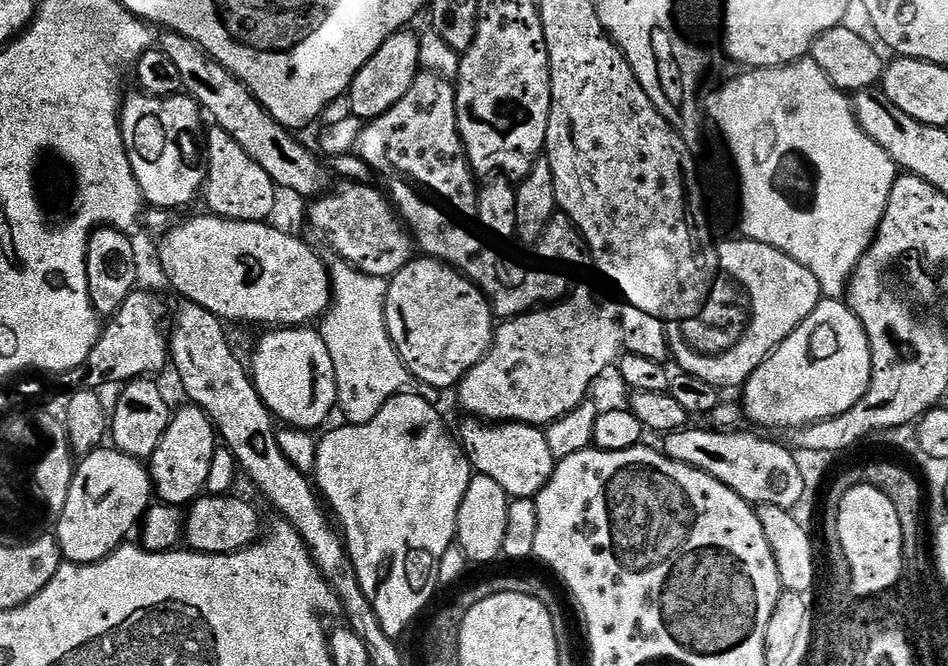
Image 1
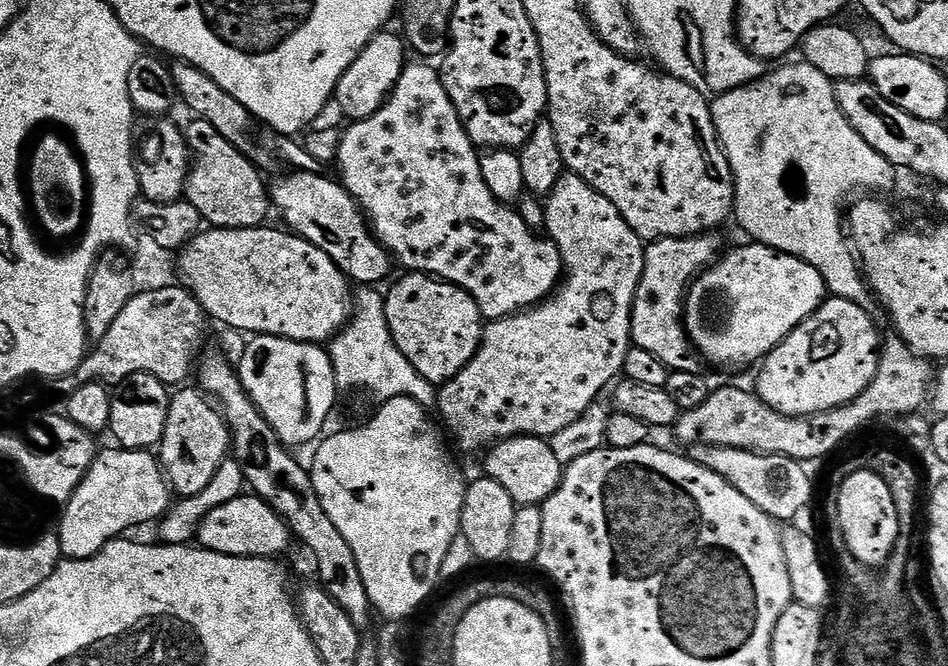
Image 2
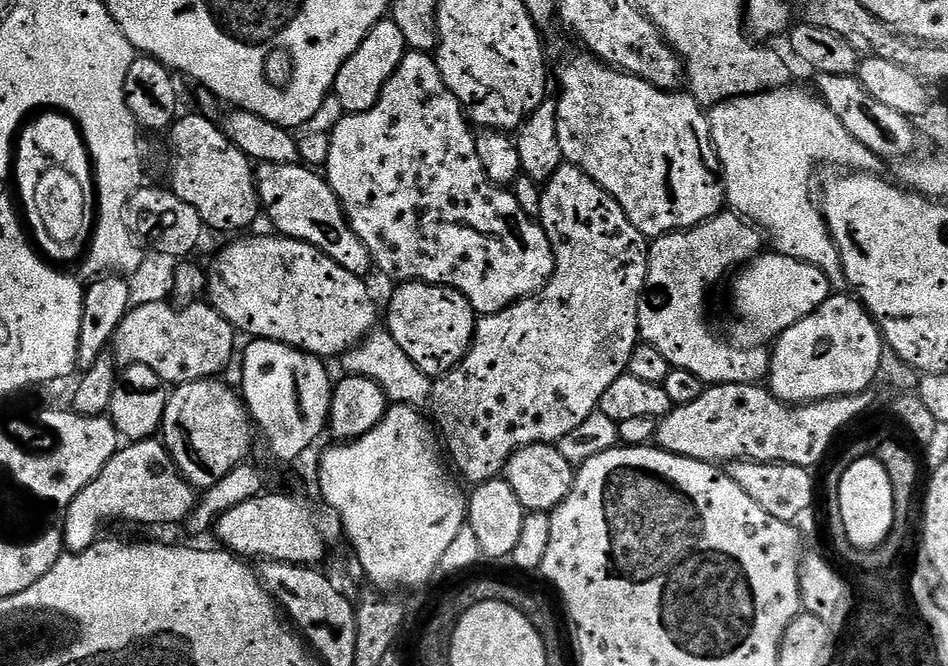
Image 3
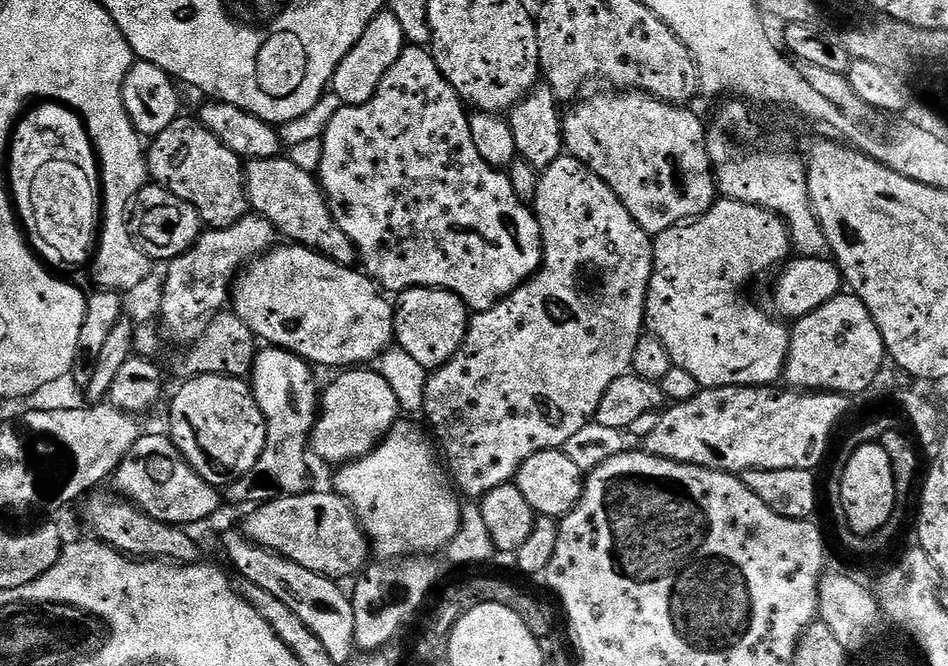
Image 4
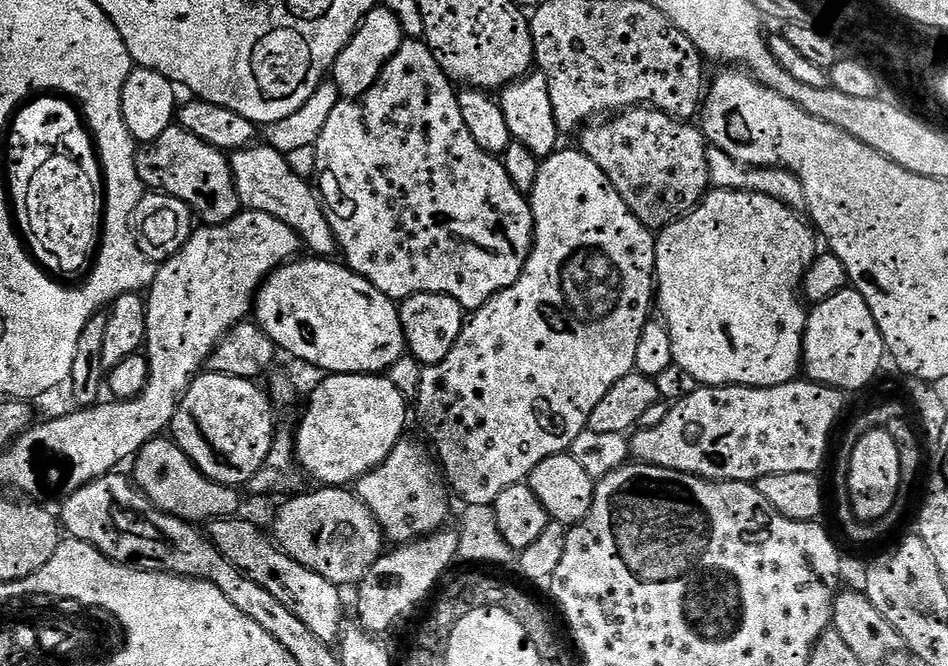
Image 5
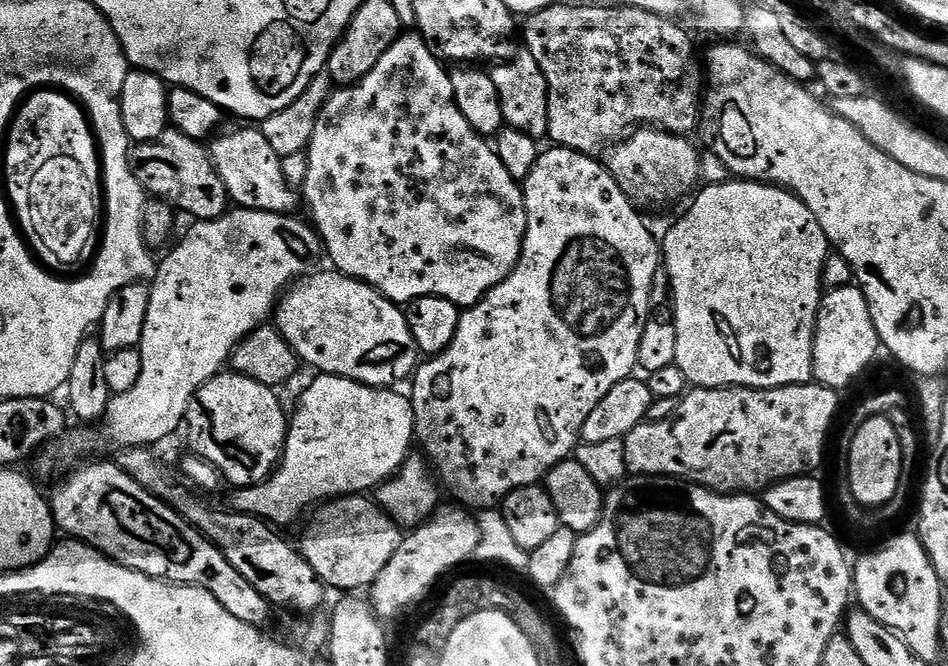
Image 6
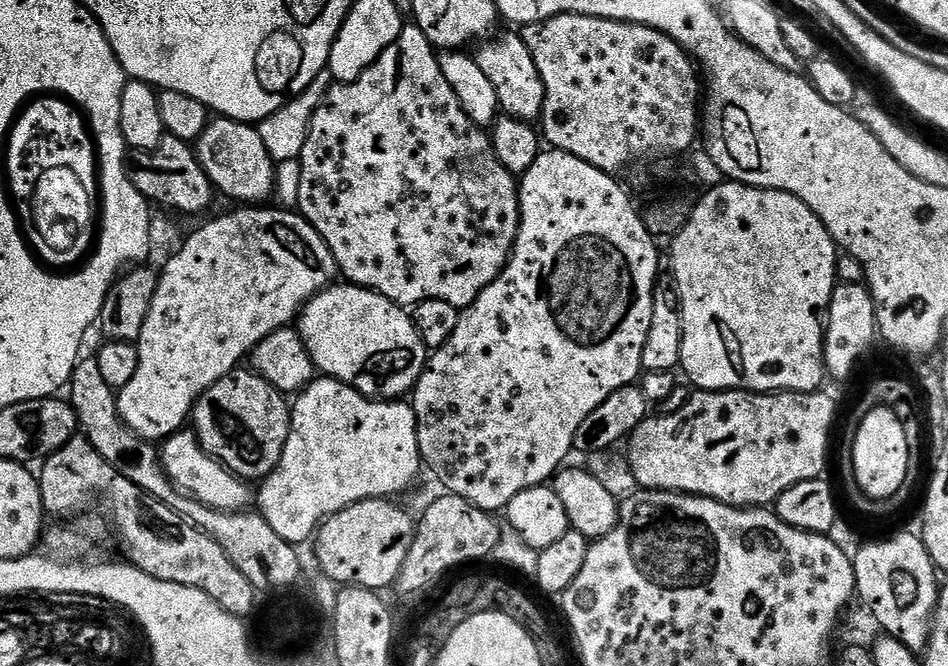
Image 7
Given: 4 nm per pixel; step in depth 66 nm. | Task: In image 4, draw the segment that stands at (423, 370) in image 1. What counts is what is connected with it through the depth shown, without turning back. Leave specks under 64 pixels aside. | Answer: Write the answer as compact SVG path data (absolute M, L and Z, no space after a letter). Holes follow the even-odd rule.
M408 288L394 300L394 340L418 366L435 370L448 364L464 344L470 310L453 292L445 288Z

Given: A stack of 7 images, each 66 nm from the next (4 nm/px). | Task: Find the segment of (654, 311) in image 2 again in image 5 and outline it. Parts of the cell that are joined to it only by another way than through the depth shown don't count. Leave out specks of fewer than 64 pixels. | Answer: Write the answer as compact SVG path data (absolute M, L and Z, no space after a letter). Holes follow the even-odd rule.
M716 188L709 191L704 199L692 209L691 212L681 216L680 219L675 220L673 224L668 224L665 228L659 229L656 236L656 275L654 277L654 304L658 309L659 315L664 321L664 325L668 327L668 334L670 336L670 346L674 350L674 358L672 362L678 366L682 366L682 370L687 370L692 377L695 378L697 385L707 386L710 388L726 388L729 384L741 384L743 388L769 388L770 386L782 386L786 382L797 379L802 372L802 361L804 359L804 331L806 330L806 322L808 321L809 309L806 307L805 301L802 299L802 285L804 282L804 275L808 272L809 266L812 265L813 260L818 255L816 249L816 240L818 244L818 236L814 231L813 225L809 223L797 209L792 208L789 204L784 204L778 198L770 198L766 194L758 194L757 192L745 192L735 188Z

